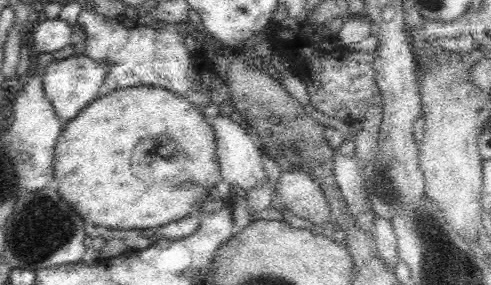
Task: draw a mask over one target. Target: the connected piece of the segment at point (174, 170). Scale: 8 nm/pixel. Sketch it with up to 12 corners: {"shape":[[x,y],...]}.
{"shape":[[115,89],[64,123],[58,193],[154,229],[222,182],[202,109]]}

